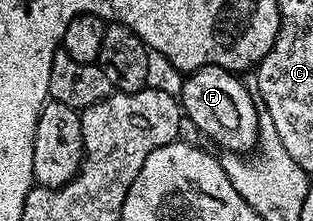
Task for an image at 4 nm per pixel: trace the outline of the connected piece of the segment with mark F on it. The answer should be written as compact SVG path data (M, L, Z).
M203 66L191 71L188 78L178 89L178 101L182 107L182 114L188 118L209 138L217 142L224 152L244 154L257 145L259 136L259 114L257 99L253 91L248 90L239 82L237 75L230 70L223 70L220 66Z

